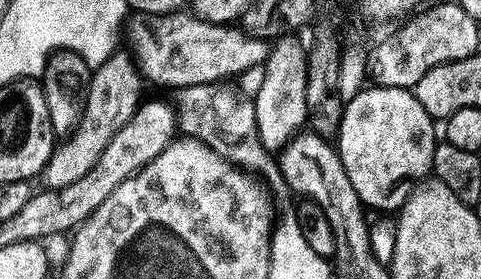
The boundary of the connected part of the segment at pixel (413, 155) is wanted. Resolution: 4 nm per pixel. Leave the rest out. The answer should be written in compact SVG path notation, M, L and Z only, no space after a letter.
M371 85L346 100L342 108L337 150L364 208L398 212L420 180L431 171L436 142L436 124L425 113L421 101L417 101L414 90L406 87Z

